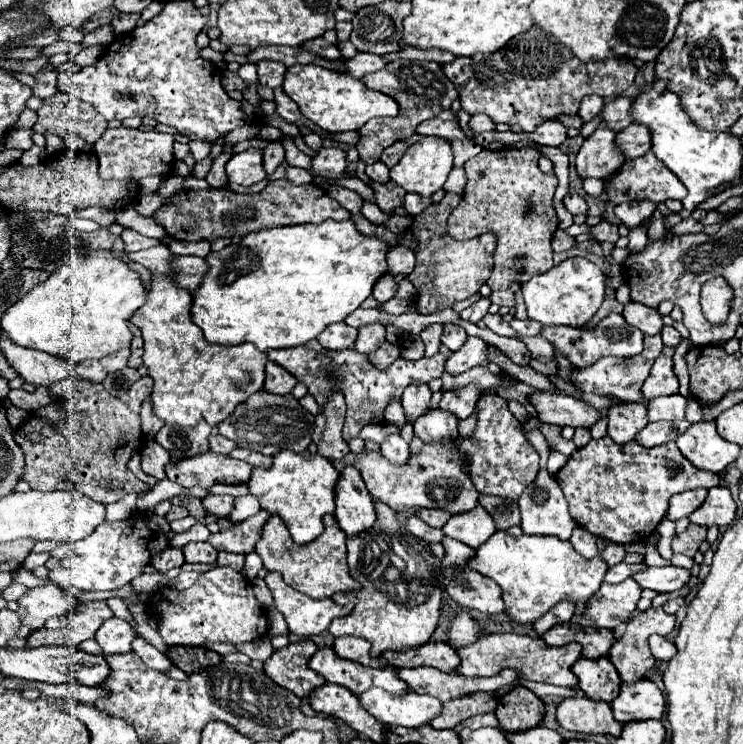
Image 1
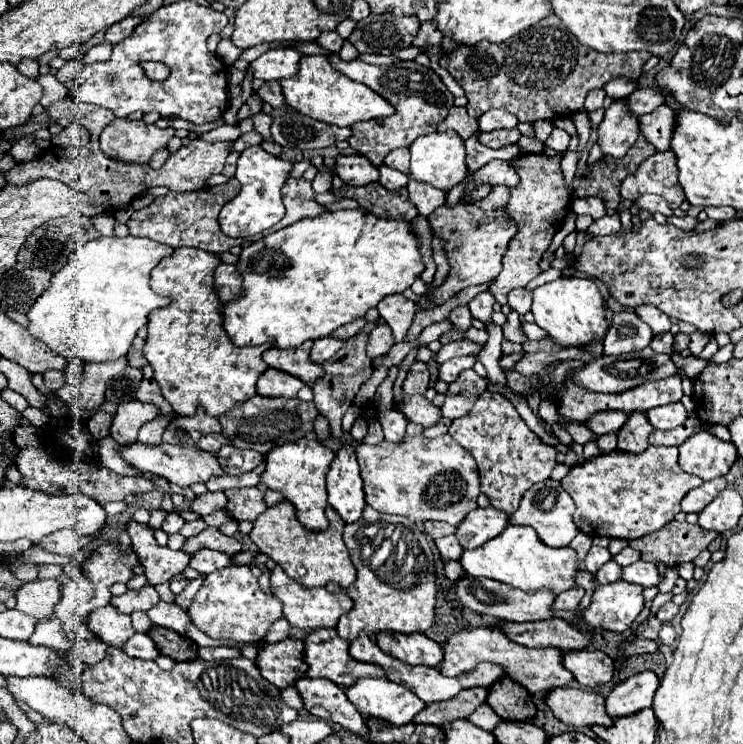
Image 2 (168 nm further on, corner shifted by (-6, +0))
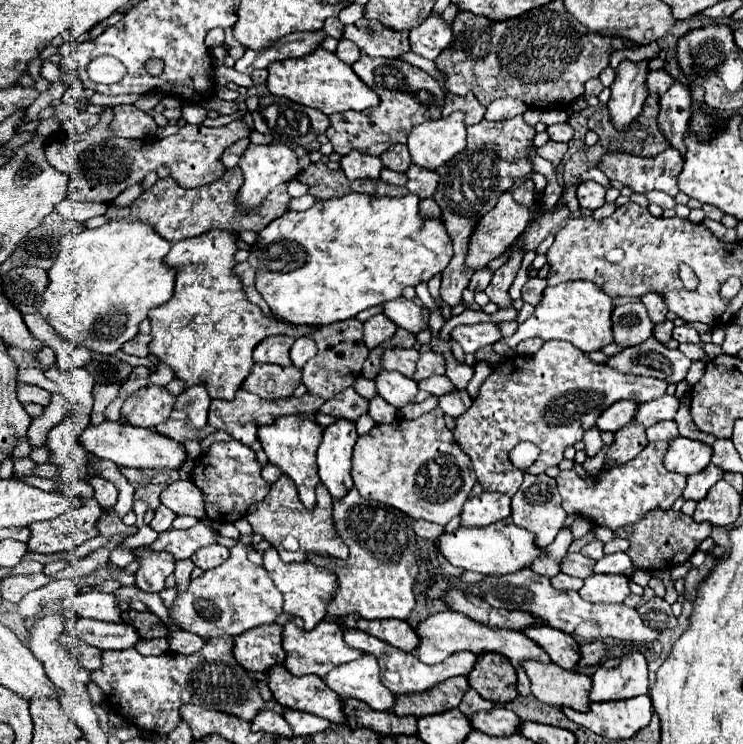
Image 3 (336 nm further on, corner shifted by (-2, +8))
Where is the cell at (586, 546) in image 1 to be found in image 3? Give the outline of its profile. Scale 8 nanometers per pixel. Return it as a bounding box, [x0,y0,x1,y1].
[582,540,604,560]

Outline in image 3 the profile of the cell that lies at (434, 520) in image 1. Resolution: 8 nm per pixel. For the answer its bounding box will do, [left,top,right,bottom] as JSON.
[412,520,444,540]

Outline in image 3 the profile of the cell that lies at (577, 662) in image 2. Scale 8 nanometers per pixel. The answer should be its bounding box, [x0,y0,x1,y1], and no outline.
[524,624,580,668]

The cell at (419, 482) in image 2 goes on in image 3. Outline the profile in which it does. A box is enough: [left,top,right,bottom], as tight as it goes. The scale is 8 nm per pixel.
[352,408,476,526]

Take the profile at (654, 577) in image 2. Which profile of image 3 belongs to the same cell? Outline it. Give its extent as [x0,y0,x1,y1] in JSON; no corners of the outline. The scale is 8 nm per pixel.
[594,552,638,574]

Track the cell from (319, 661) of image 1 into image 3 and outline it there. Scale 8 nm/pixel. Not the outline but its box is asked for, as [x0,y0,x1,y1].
[284,618,362,676]

